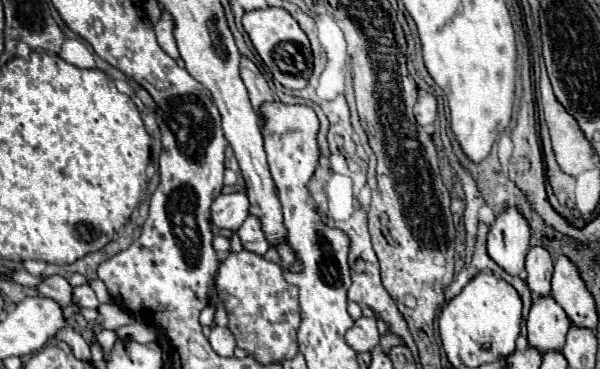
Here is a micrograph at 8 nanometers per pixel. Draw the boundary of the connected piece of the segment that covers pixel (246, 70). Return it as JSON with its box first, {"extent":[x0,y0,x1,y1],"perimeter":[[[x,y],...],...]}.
{"extent":[240,58,276,124],"perimeter":[[[242,58],[240,72],[242,72],[242,80],[244,80],[244,84],[246,84],[246,88],[248,88],[248,94],[250,94],[250,102],[252,102],[252,106],[254,106],[254,110],[258,112],[260,122],[264,124],[264,116],[260,114],[260,106],[262,106],[264,102],[274,102],[276,96],[274,96],[274,92],[270,90],[266,78],[260,74],[260,70],[258,70],[248,58]]]}

